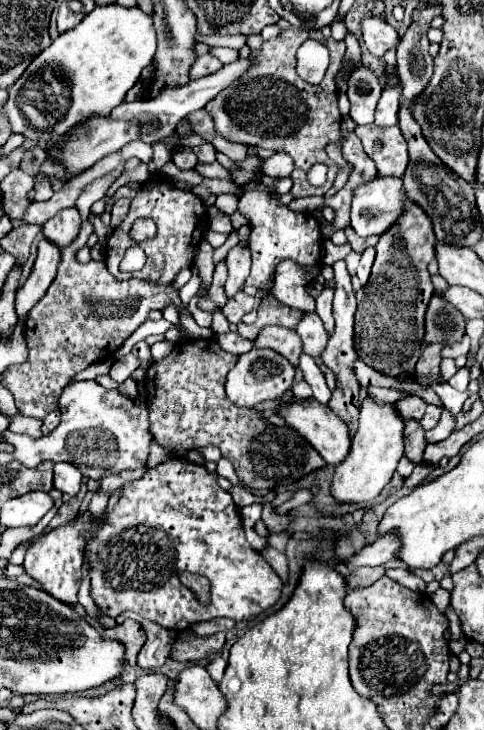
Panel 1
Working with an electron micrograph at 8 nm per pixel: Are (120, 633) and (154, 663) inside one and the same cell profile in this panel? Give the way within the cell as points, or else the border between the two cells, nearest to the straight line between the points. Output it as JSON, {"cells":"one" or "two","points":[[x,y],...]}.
{"cells":"two","points":[[116,626],[121,625],[127,620],[132,620],[137,621],[144,628],[146,638],[144,645],[142,645],[142,648],[138,653],[137,665]]}

